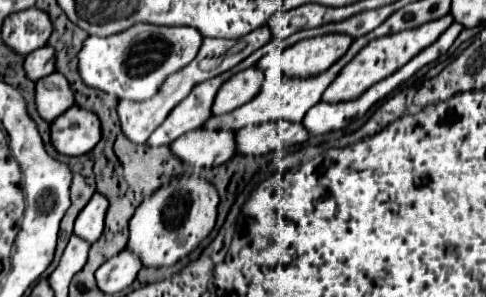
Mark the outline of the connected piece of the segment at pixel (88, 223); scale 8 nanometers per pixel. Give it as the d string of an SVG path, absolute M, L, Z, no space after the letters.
M94 193L88 205L78 213L74 223L74 233L90 243L94 243L104 231L104 215L108 209L108 199L102 193Z

